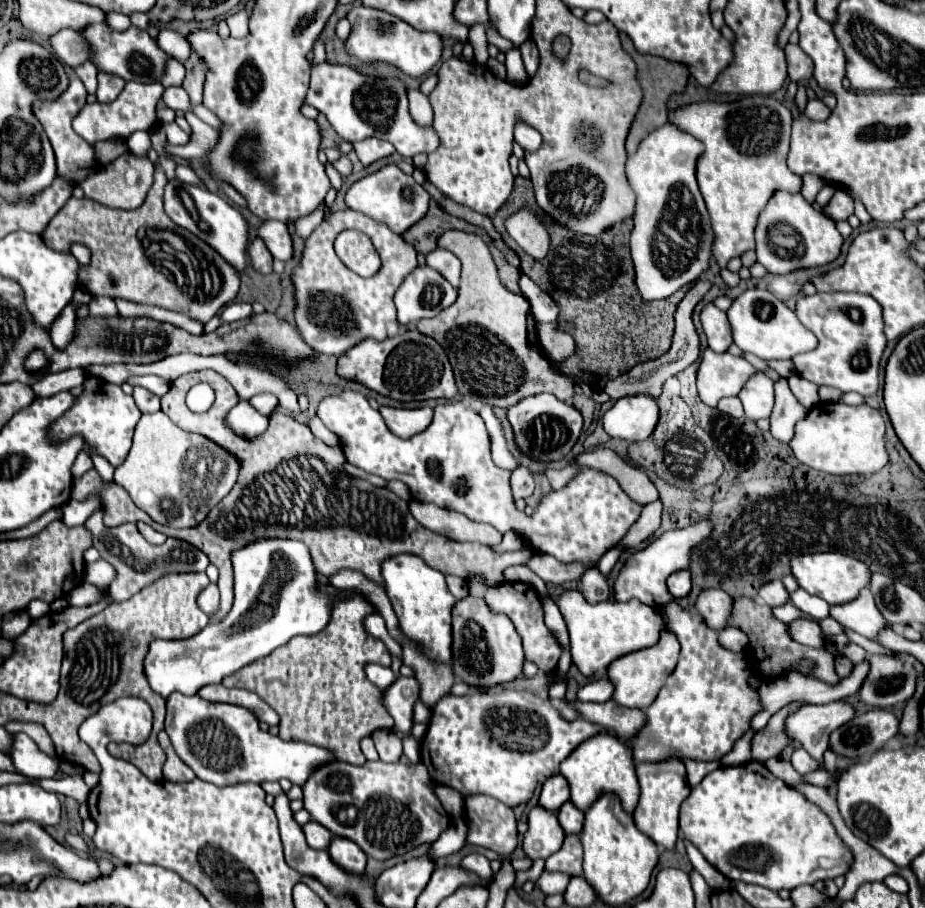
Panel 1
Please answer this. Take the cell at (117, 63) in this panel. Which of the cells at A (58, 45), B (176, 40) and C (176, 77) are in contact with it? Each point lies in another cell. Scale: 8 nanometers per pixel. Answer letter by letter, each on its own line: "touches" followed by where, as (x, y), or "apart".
A: touches (86, 44)
B: touches (161, 49)
C: touches (164, 68)

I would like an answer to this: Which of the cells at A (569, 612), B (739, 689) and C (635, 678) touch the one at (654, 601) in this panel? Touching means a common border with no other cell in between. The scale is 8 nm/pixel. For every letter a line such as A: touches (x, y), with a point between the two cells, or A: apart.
A: touches (639, 602)
B: touches (666, 604)
C: apart

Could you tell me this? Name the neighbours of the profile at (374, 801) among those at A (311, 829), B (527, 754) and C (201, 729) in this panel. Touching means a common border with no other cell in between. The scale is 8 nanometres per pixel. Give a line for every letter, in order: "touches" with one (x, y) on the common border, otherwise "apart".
A: touches (323, 826)
B: touches (428, 773)
C: touches (314, 768)

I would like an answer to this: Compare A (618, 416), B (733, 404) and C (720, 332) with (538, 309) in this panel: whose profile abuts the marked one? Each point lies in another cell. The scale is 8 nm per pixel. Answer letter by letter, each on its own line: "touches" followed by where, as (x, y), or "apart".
A: apart
B: apart
C: apart

